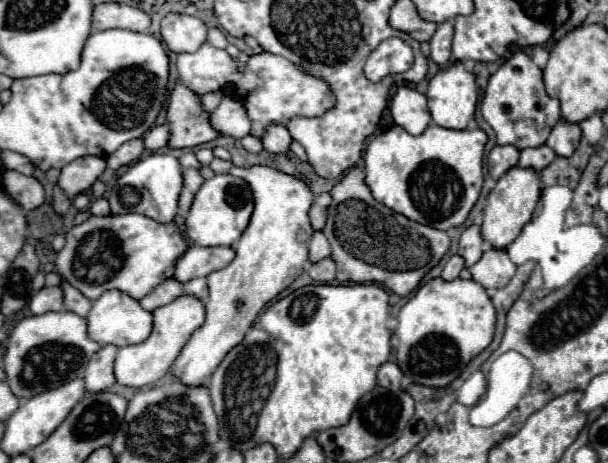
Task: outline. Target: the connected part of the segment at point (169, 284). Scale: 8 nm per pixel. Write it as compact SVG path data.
M169 278L169 280L163 280L151 294L143 296L143 298L139 300L139 304L141 304L145 310L153 312L155 308L159 308L159 306L169 304L171 300L175 300L181 292L183 292L183 286L181 286L177 280Z

